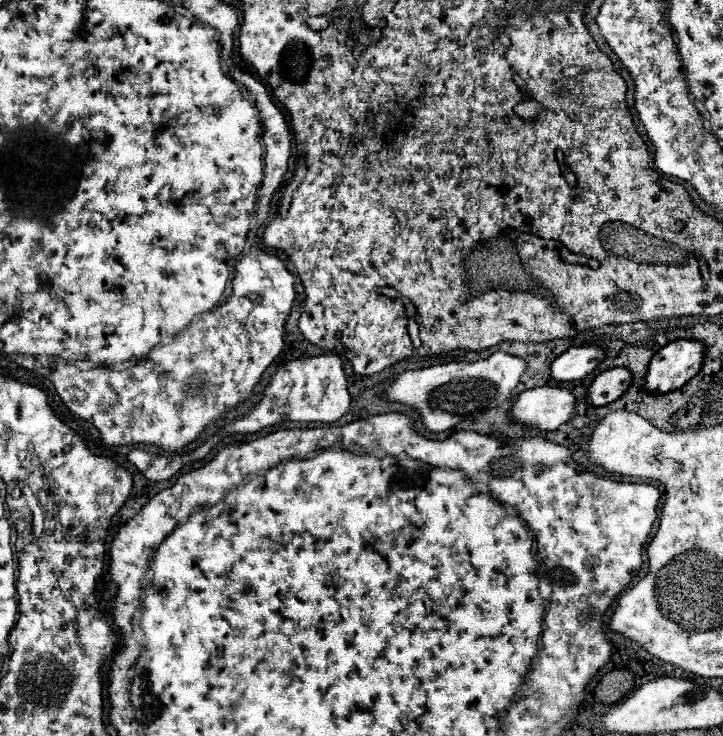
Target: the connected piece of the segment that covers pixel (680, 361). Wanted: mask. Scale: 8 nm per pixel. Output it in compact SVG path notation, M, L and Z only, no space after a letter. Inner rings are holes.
M674 340L666 344L650 360L644 390L652 394L666 394L684 386L694 378L704 360L704 346L692 340Z

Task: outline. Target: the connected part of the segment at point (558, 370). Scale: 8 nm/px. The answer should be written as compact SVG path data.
M572 346L550 364L550 374L556 382L582 380L600 364L602 358L604 352L596 346L580 346L580 348Z

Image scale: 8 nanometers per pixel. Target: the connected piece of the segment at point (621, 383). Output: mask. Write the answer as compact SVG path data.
M610 368L600 372L586 392L586 402L596 408L614 402L628 388L630 378L630 372L624 368Z

